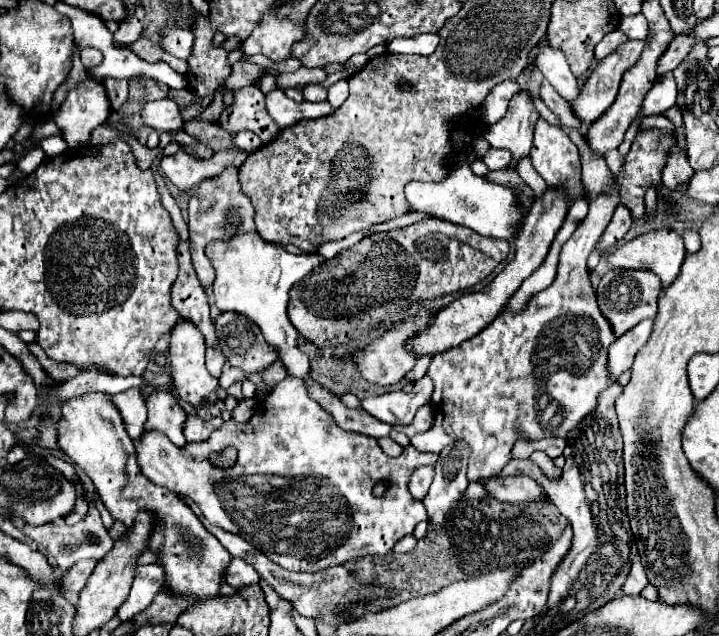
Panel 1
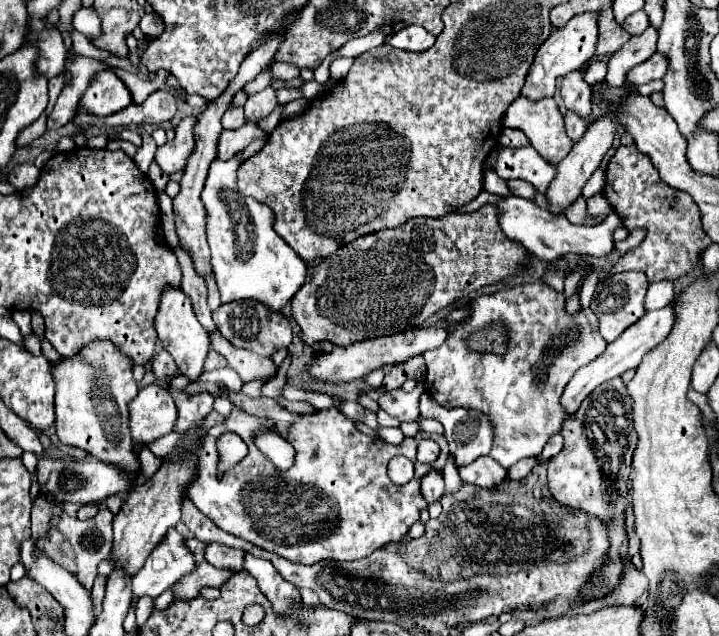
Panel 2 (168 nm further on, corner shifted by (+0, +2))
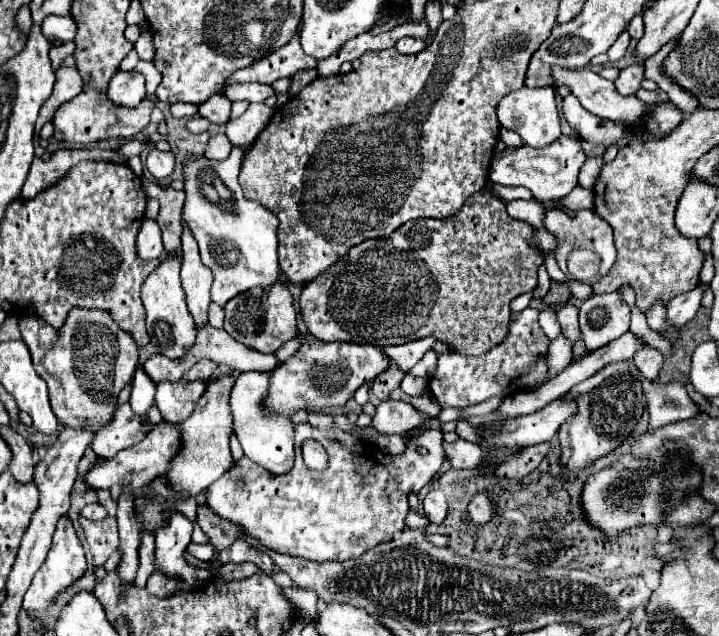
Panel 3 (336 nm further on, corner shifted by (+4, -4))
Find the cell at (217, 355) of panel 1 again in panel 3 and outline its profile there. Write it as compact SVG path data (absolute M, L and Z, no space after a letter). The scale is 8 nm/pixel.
M200 359L200 363L196 363L190 371L186 371L184 379L186 381L208 381L212 375L214 375L214 369L216 369L216 363L212 363L210 359Z

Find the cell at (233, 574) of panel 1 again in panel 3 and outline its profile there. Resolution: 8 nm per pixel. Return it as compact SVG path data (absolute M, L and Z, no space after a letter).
M202 503L198 505L198 511L196 511L196 523L200 525L200 529L210 537L210 543L212 547L216 549L226 549L230 547L240 535L240 527L236 527L234 523L226 523L226 519L220 519L214 515L214 511Z

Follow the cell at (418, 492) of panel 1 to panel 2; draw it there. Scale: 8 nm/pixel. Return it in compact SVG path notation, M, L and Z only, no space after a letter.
M432 469L432 473L424 475L424 479L420 481L420 491L422 491L422 497L428 501L428 503L434 503L436 499L440 499L442 491L444 491L444 481L442 481L442 473Z

